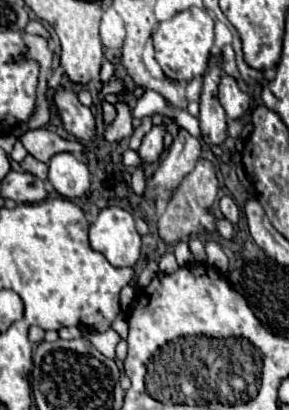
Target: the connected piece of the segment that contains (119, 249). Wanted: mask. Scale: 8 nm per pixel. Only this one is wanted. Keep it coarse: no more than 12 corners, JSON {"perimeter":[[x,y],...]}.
{"perimeter":[[104,207],[90,247],[114,267],[134,267],[140,235],[122,207]]}

